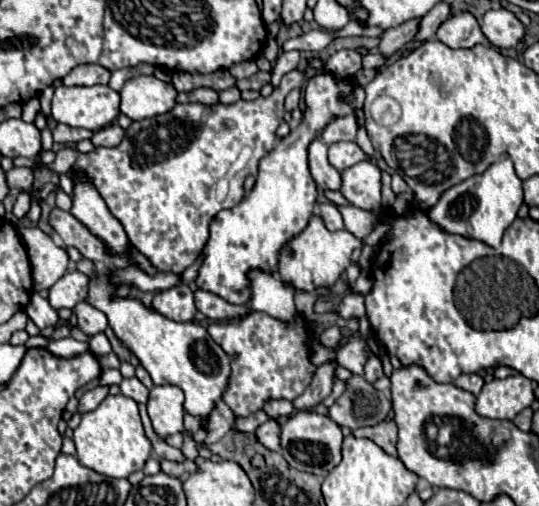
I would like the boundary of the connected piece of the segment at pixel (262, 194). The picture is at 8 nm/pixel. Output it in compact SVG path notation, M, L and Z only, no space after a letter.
M318 74L306 82L306 114L302 124L282 138L276 148L260 160L258 180L244 202L230 210L220 210L210 224L210 236L204 246L204 260L196 276L200 290L212 292L230 304L248 304L248 272L260 268L274 272L278 268L280 248L298 236L314 214L316 184L308 170L308 144L330 122L332 116L352 114L352 108L338 100L340 94L352 90L346 80L336 80L332 74Z

